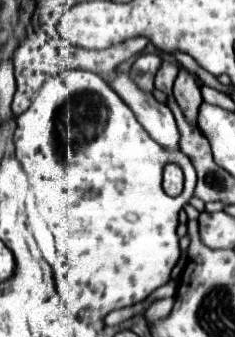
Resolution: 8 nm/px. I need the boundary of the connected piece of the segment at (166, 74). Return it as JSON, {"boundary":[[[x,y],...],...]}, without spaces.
{"boundary":[[[163,62],[157,76],[155,76],[155,88],[165,92],[165,94],[171,94],[171,88],[173,88],[173,82],[175,82],[175,76],[177,76],[177,64],[173,62]]]}

